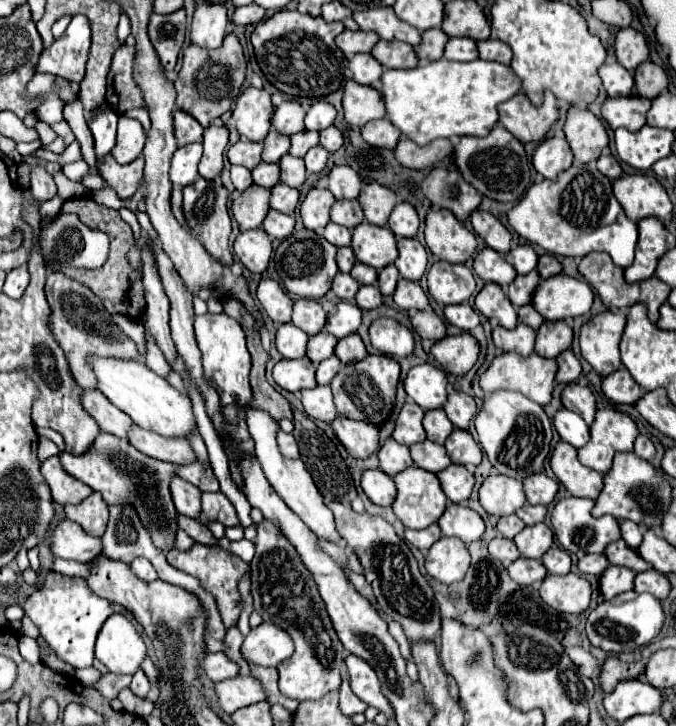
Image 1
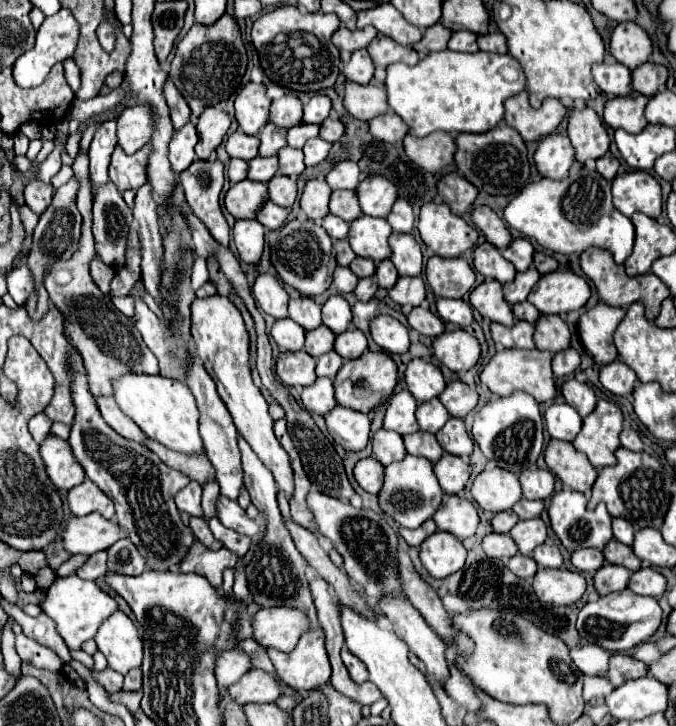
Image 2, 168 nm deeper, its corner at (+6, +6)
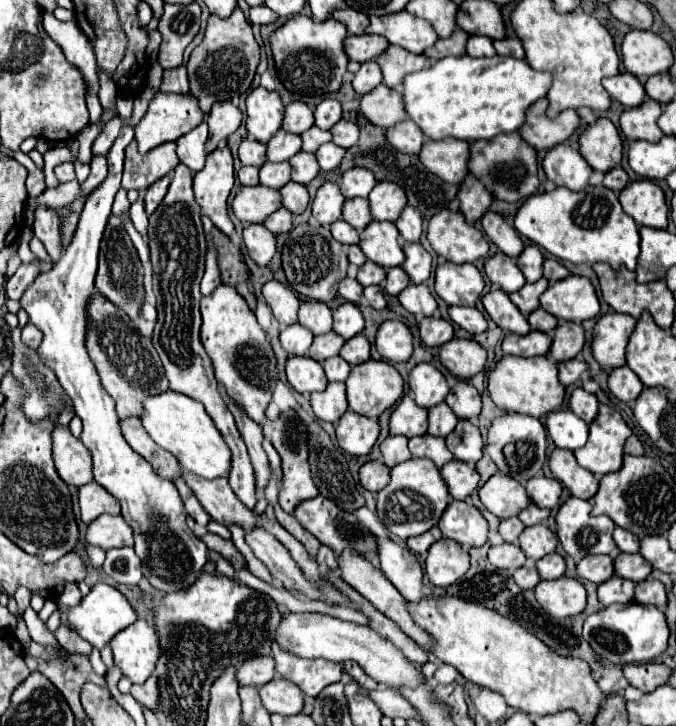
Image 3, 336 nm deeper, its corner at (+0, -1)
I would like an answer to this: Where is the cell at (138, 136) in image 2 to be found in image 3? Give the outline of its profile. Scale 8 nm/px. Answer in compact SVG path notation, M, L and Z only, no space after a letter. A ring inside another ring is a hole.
M157 93L145 113L145 117L141 119L141 123L135 127L135 139L139 143L139 151L141 153L147 153L151 151L153 147L161 145L161 143L167 143L167 141L177 141L183 133L191 131L193 127L197 127L203 119L205 119L205 113L199 111L199 103L193 95L179 95L179 93Z

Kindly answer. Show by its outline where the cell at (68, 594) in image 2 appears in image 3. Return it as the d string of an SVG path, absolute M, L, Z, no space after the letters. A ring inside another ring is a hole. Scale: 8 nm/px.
M97 583L91 589L91 593L87 597L83 597L81 605L73 607L69 611L67 619L69 619L71 629L75 629L85 641L89 641L97 649L103 649L103 645L107 645L113 639L113 635L117 635L121 629L125 629L125 627L129 627L131 623L137 621L137 613L119 589L115 589L107 583Z

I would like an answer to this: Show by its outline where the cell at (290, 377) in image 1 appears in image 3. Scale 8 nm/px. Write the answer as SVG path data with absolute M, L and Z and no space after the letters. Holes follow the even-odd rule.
M289 357L287 359L287 381L297 393L323 391L327 387L327 377L321 363L311 357Z

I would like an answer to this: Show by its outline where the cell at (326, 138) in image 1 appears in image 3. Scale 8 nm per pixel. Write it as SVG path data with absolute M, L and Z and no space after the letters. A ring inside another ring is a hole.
M337 121L333 127L331 127L331 135L333 135L333 141L339 145L339 147L353 147L357 141L359 141L359 127L353 123L353 121Z

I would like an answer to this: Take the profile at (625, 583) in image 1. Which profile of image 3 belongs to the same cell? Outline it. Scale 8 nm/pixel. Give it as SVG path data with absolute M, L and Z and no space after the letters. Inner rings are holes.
M613 575L609 581L601 583L597 593L599 593L599 601L607 607L613 603L631 603L633 601L633 583L627 579L619 579L617 575Z

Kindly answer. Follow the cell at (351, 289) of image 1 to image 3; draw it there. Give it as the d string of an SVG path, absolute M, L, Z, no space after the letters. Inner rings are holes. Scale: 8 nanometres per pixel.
M343 279L339 283L339 295L345 299L345 301L351 301L355 305L361 303L361 297L363 297L363 287L357 283L357 279Z

